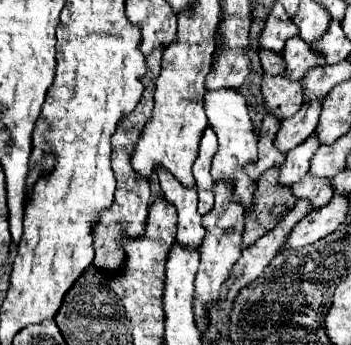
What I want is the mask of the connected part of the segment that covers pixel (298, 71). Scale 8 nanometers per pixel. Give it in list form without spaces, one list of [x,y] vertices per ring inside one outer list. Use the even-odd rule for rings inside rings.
[[[299,35],[291,37],[291,41],[287,41],[287,45],[283,49],[283,59],[287,63],[287,77],[293,81],[305,77],[305,73],[311,67],[325,65],[323,57],[319,57],[319,53],[315,53],[313,45],[307,45]]]

